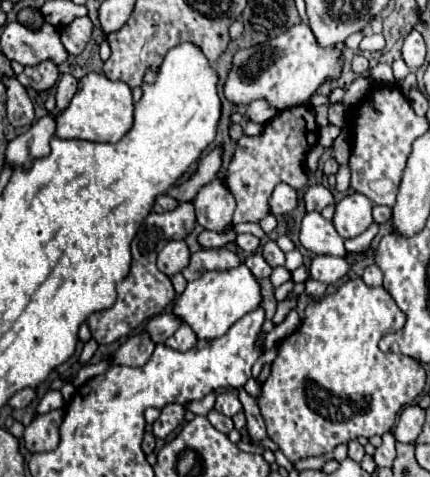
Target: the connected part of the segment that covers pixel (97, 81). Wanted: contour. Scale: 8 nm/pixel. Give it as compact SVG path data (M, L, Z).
M88 73L80 79L78 91L70 101L68 109L56 121L56 135L60 139L86 139L86 141L120 141L134 123L134 101L132 91L124 81L110 81L106 75Z

